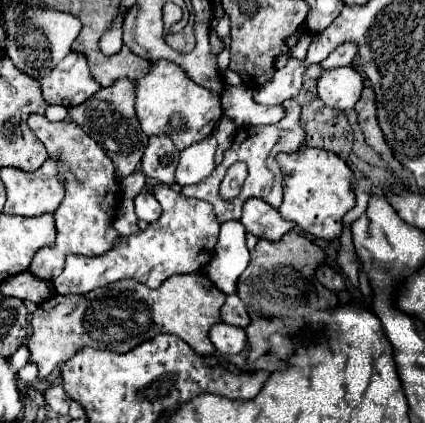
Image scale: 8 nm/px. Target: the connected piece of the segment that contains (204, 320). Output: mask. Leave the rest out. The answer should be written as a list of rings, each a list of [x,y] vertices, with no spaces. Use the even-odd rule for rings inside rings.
[[[203,272],[175,274],[175,276],[167,278],[155,290],[141,284],[141,282],[137,282],[137,280],[121,280],[121,282],[109,284],[101,290],[93,290],[85,296],[53,294],[51,300],[45,300],[45,302],[39,304],[39,308],[35,310],[35,316],[31,318],[33,334],[27,340],[27,348],[29,348],[29,354],[31,354],[31,362],[35,362],[37,368],[39,368],[39,380],[45,380],[59,364],[73,358],[85,346],[123,354],[123,352],[129,352],[135,346],[143,344],[145,340],[151,340],[157,334],[163,334],[163,332],[169,332],[169,334],[175,334],[175,336],[183,338],[197,354],[211,356],[217,350],[215,350],[213,342],[209,340],[209,328],[213,324],[221,322],[223,302],[225,302],[225,294],[221,290],[217,290],[217,286],[213,286],[209,276],[203,274]]]

